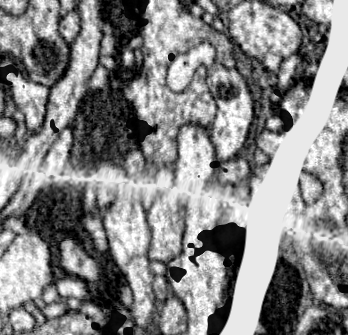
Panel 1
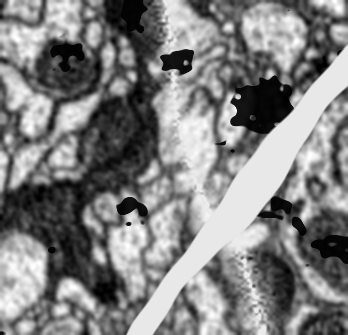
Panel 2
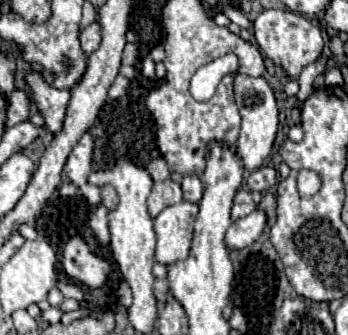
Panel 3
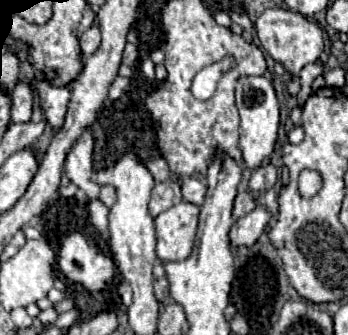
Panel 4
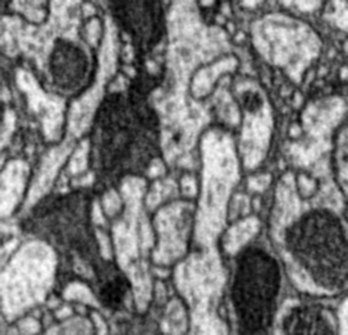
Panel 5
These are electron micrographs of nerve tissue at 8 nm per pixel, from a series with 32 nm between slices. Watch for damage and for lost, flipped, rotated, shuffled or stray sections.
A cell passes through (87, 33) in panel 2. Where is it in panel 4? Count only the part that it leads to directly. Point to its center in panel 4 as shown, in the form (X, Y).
(90, 44)

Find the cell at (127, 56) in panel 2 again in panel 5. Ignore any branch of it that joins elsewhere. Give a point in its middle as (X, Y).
(130, 54)

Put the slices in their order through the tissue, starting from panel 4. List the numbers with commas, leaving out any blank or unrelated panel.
4, 3, 1, 5, 2

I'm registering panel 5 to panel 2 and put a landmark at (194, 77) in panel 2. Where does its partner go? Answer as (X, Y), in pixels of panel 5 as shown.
(206, 90)

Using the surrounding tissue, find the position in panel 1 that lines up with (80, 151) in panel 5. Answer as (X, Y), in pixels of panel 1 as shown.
(60, 144)

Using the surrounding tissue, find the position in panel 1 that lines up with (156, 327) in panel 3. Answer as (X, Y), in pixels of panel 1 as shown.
(156, 325)

